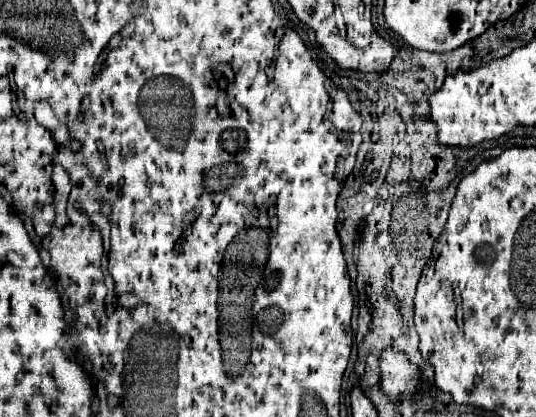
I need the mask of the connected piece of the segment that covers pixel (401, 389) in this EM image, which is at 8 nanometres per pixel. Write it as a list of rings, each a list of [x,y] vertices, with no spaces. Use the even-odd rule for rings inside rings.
[[[385,350],[379,362],[381,368],[381,388],[389,400],[401,396],[415,396],[423,390],[419,368],[409,362],[407,354]]]

